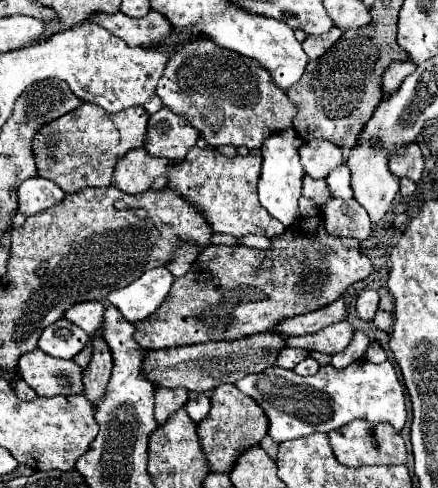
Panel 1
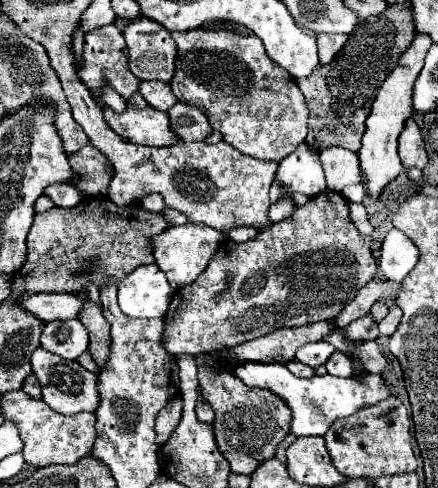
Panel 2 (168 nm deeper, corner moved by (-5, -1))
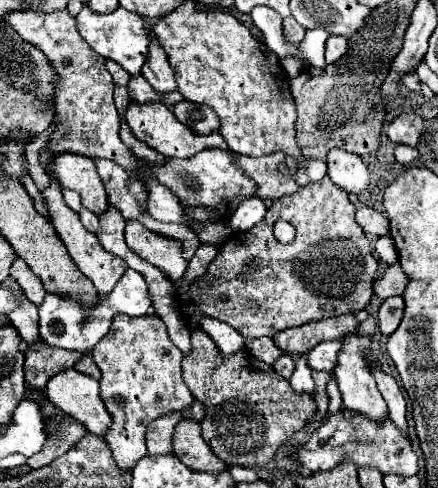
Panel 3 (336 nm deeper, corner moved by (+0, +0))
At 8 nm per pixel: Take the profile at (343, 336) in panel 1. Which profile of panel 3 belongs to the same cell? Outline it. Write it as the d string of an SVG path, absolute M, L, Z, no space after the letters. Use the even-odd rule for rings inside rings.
M373 369L373 377L377 381L377 387L379 387L385 403L389 405L389 419L393 419L395 427L407 435L407 419L405 419L407 407L405 407L405 397L401 393L401 387L397 385L397 381L393 377L389 377L381 369Z

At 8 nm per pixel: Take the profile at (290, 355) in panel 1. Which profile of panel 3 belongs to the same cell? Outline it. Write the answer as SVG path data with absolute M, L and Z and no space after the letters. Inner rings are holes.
M331 341L331 343L319 343L307 357L311 369L317 371L333 371L337 367L337 355L341 351L341 341Z

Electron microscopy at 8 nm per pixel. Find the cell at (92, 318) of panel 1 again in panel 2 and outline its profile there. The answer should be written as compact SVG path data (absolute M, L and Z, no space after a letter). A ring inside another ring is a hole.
M34 294L34 296L22 296L20 304L34 312L44 322L50 320L78 320L82 312L82 298L70 296L70 294Z

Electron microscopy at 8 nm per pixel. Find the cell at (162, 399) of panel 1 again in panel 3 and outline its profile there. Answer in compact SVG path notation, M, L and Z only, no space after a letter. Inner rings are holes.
M181 413L177 415L165 415L161 419L155 419L147 427L147 455L167 455L173 451L173 433L175 425L181 421Z

